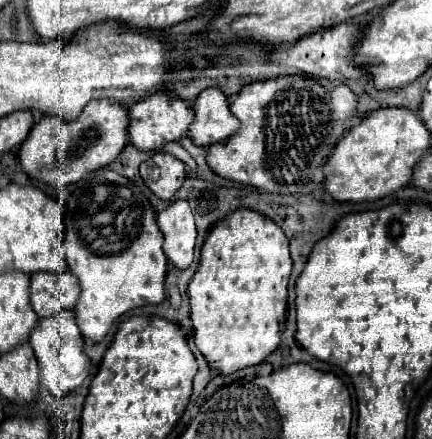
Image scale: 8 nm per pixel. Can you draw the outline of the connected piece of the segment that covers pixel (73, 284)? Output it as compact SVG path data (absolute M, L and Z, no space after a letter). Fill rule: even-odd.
M34 273L30 275L30 301L38 317L52 317L58 311L74 309L80 297L78 279L72 273Z

